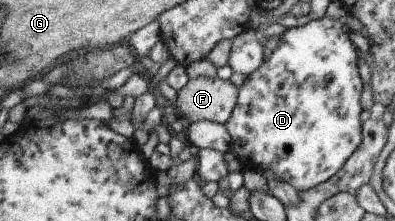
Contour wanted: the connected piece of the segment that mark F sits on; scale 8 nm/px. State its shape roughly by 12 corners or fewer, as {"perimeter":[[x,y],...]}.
{"perimeter":[[218,76],[188,79],[176,91],[183,121],[223,125],[237,87]]}

